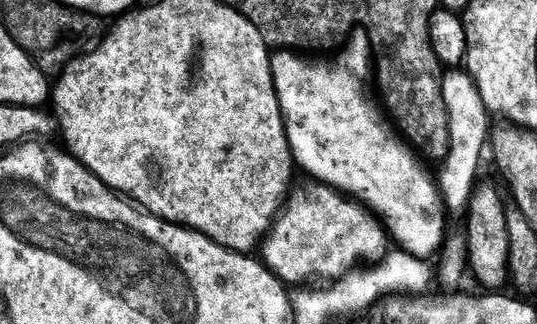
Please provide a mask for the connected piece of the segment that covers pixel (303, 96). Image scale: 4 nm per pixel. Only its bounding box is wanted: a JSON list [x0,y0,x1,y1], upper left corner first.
[270,30,448,261]

